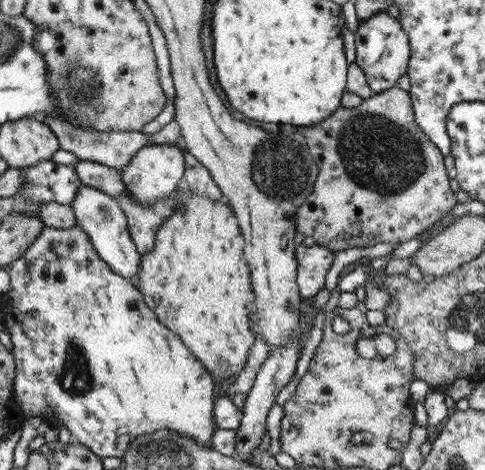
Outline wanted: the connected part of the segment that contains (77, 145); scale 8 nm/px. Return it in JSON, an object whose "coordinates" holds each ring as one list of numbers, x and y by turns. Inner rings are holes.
{"coordinates":[[43,116,40,121,48,125,52,132,56,134,60,149,76,154,80,160,90,160,118,169,123,169,128,165,141,147,147,146,148,144,158,145,176,142,182,135,180,126,176,121,171,121,160,131,154,132,154,134,124,130,110,130,109,132,98,132,94,130,84,131,82,129,74,129,72,125,64,124,55,116]]}

